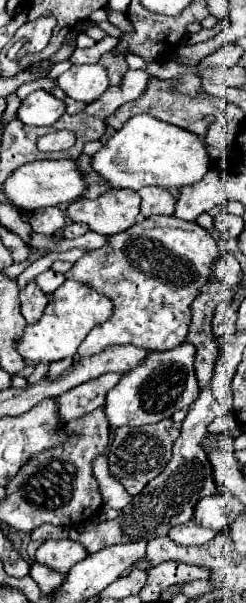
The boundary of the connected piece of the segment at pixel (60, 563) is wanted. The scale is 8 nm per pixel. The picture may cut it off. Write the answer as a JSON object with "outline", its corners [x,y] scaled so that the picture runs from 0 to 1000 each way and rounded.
{"outline":[[[191,896],[150,912],[150,932],[207,939],[215,945],[272,949],[289,939],[329,932],[354,922],[337,902],[305,896]]]}

